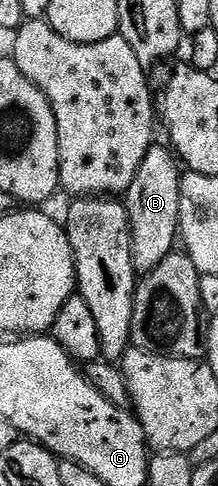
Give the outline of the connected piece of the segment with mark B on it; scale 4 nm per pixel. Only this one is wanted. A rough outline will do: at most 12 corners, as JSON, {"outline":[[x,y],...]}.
{"outline":[[153,144],[126,194],[132,248],[177,248],[182,165]]}

